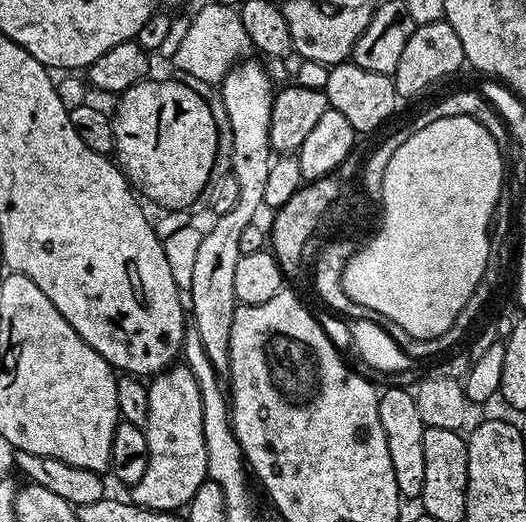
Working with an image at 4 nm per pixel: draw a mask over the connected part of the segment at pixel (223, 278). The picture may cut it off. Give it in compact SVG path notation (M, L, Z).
M248 61L237 62L218 86L222 113L230 118L233 132L232 172L238 182L238 200L228 212L215 219L216 223L208 231L203 231L198 252L194 252L190 288L186 291L191 325L202 339L210 364L214 364L218 372L227 371L230 364L230 327L238 305L234 292L234 272L241 256L238 240L242 240L242 231L257 221L256 213L264 206L266 176L270 176L274 161L270 140L274 87L267 72L258 63Z

